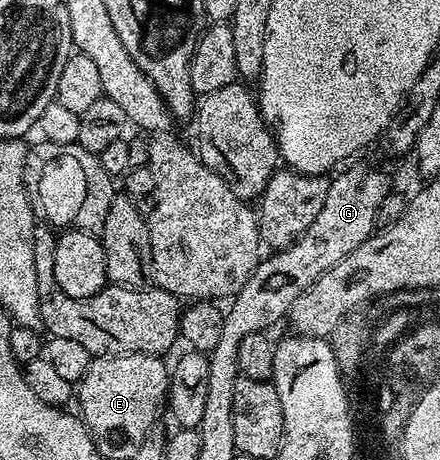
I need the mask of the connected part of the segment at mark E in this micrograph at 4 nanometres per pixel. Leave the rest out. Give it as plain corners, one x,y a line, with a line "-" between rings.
107,354
97,356
90,361
80,382
76,383
77,402
81,405
80,417
90,431
98,435
114,430
117,434
126,434
133,444
143,442
154,433
157,417
167,402
169,393
170,367
164,366
162,359
156,354

